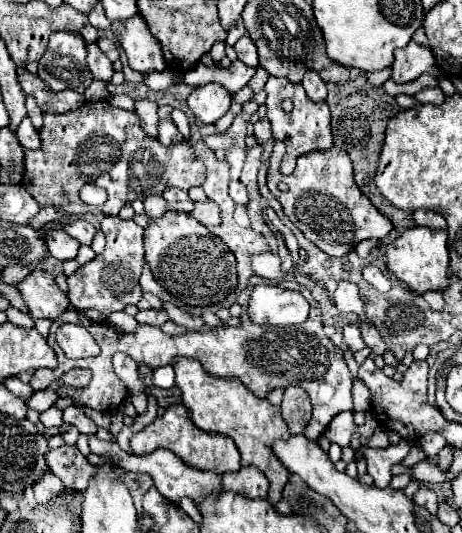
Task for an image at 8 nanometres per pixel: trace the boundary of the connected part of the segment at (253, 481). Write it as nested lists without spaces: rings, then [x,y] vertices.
[[[242,467],[236,473],[222,475],[222,487],[232,493],[254,497],[266,497],[268,493],[268,479],[256,467]]]

